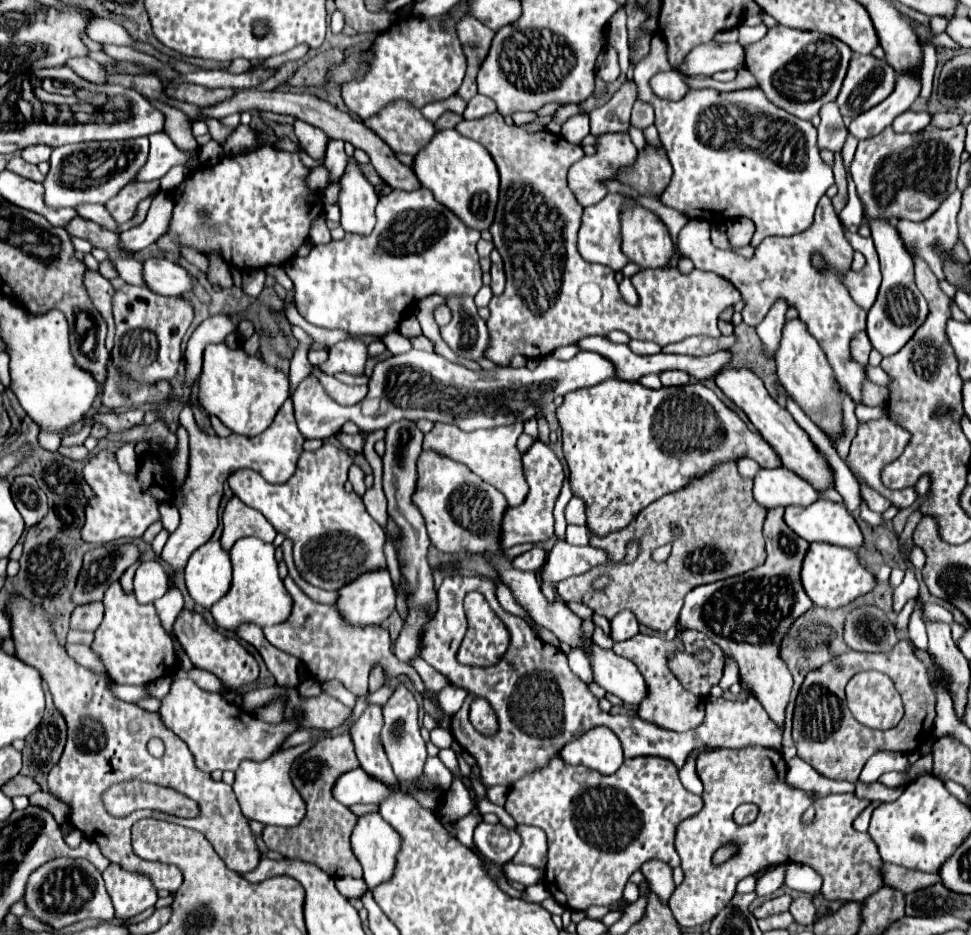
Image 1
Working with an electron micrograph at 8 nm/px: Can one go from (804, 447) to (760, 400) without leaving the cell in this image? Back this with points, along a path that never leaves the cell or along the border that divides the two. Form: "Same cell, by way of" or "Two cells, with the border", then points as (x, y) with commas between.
Same cell, by way of (804, 449), (782, 432)

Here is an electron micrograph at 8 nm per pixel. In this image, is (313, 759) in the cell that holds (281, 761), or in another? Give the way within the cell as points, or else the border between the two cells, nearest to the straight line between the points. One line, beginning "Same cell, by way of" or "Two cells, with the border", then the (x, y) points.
Two cells, with the border (305, 815), (307, 812), (306, 802), (304, 802), (304, 798), (300, 796), (301, 792), (292, 782), (290, 770), (294, 760), (309, 749)

